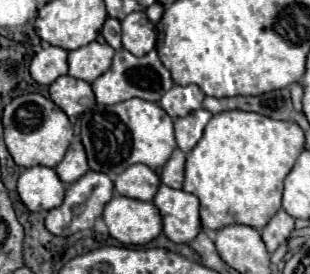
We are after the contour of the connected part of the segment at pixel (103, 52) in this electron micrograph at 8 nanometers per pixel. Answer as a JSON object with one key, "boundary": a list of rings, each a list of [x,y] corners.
{"boundary":[[[92,41],[86,47],[68,53],[68,75],[92,83],[96,77],[110,69],[112,57],[114,49],[110,45]]]}

